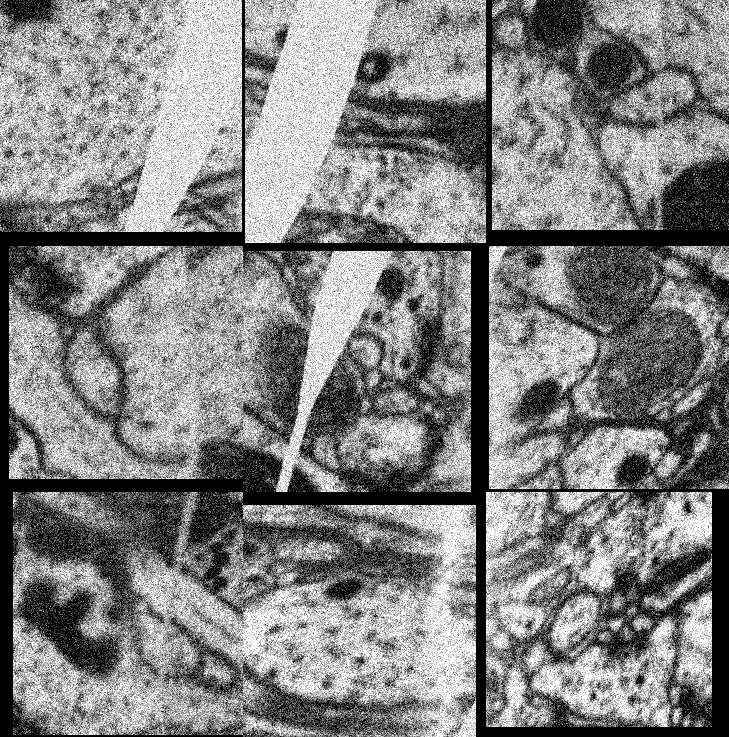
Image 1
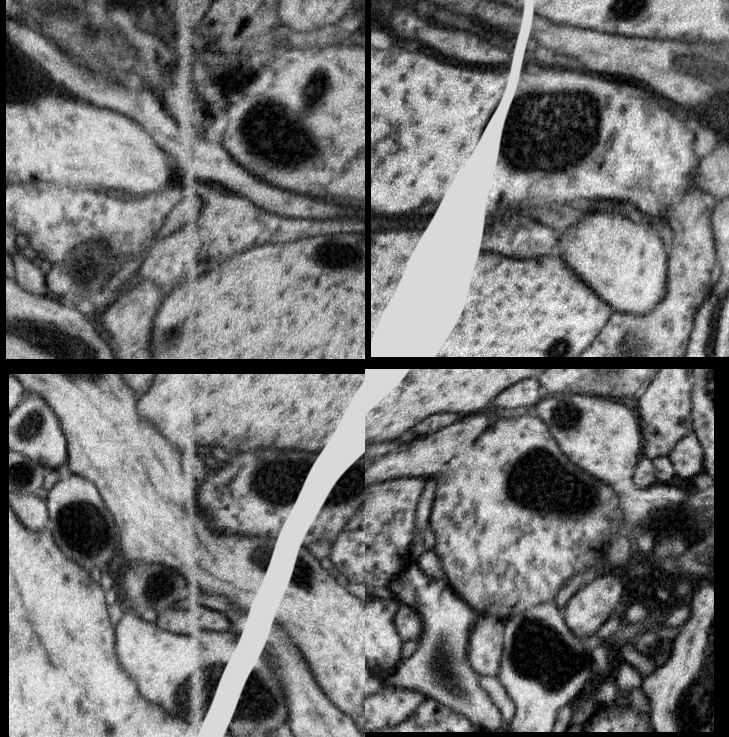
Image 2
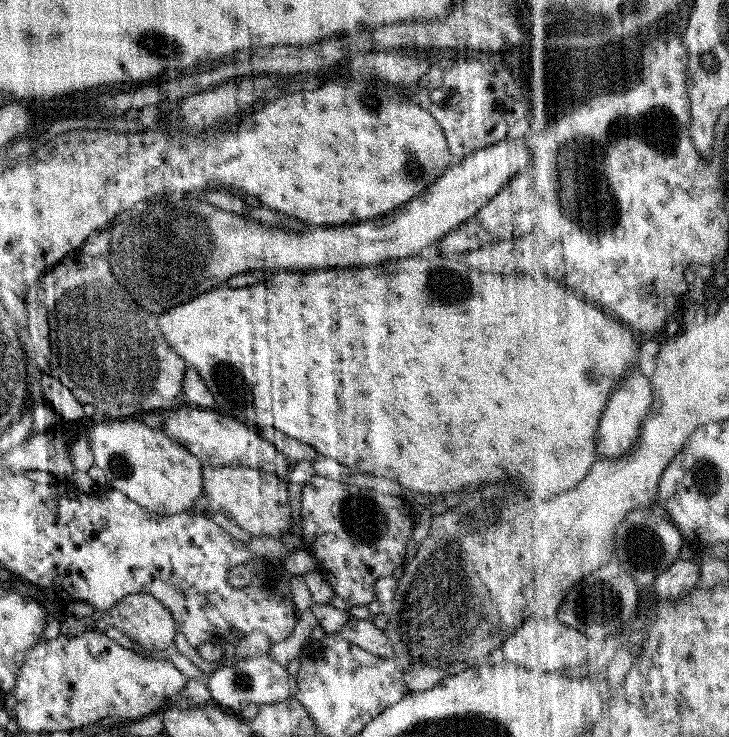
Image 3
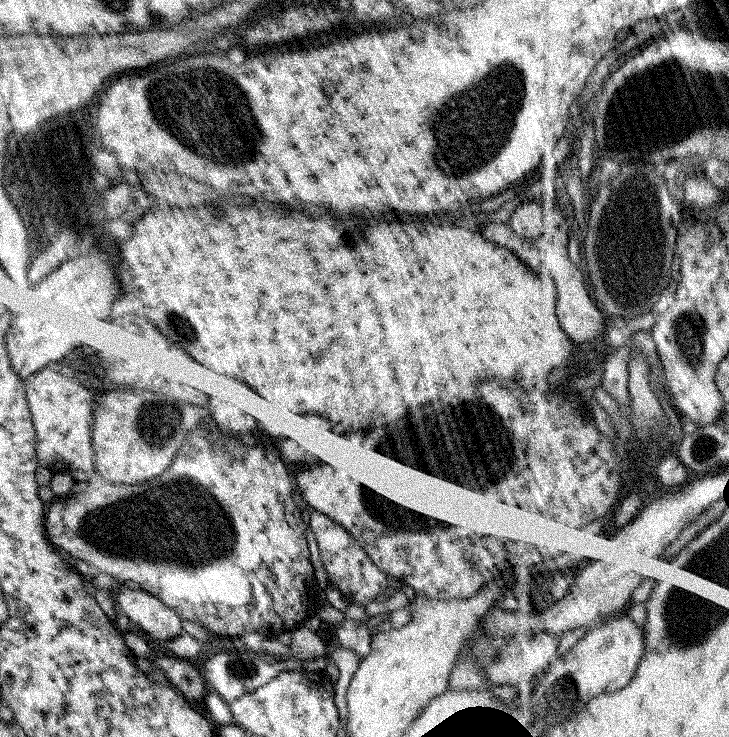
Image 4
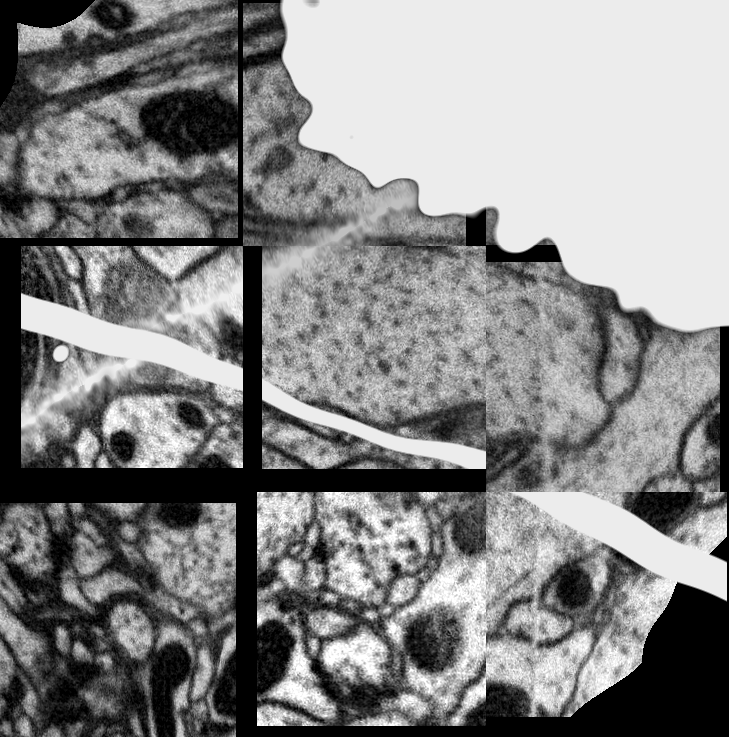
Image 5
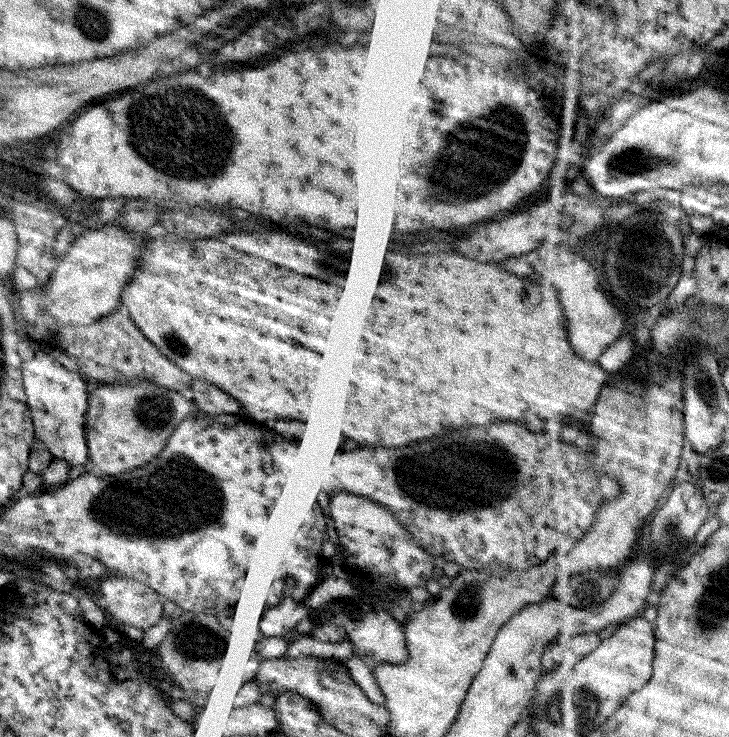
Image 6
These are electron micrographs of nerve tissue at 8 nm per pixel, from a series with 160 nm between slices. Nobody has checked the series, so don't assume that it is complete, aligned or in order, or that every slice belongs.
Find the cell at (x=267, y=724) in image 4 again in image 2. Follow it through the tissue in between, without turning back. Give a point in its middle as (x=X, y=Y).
(x=392, y=703)

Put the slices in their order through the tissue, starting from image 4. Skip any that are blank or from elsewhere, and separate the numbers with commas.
4, 6, 2, 5, 1, 3

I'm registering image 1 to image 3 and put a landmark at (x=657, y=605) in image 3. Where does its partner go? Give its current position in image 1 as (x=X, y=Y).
(x=542, y=79)

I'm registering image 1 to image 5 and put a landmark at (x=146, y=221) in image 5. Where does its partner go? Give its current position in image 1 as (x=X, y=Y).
(x=615, y=267)

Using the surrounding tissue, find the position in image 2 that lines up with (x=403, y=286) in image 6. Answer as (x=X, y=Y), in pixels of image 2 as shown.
(x=331, y=264)

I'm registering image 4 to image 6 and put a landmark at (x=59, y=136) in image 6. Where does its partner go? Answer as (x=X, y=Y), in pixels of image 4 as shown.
(x=82, y=108)

